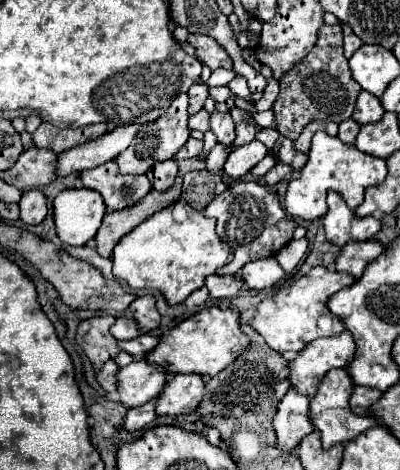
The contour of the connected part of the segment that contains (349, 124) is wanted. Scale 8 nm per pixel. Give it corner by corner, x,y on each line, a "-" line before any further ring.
347,119
347,121
339,123
339,133
337,133
337,137
339,137
343,143
353,145
357,133
359,133
359,123
355,123
353,119

